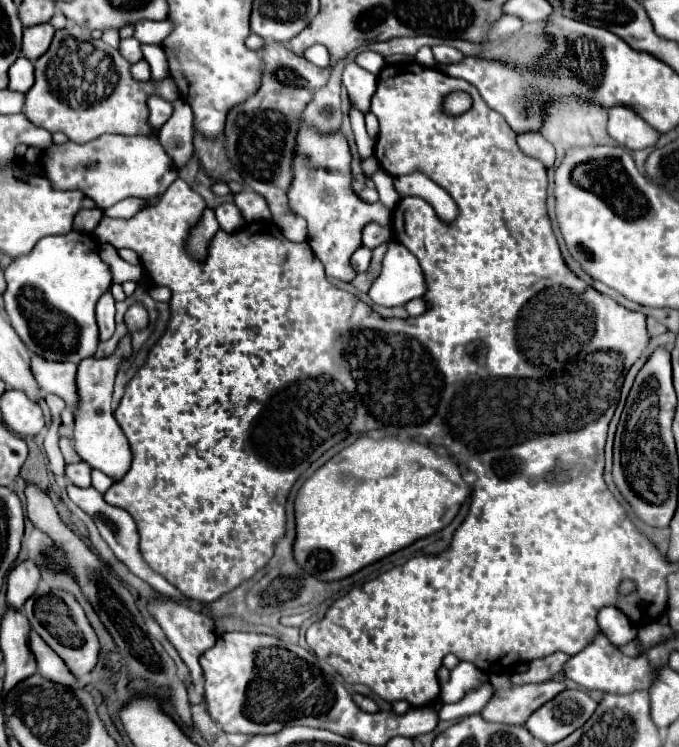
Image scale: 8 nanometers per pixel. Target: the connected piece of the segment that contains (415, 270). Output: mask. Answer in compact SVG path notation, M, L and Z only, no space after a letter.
M390 241L382 271L368 291L370 299L382 307L398 307L424 293L426 283L418 259L404 245Z

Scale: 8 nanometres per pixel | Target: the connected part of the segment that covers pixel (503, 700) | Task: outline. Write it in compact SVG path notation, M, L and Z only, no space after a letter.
M506 673L494 675L490 681L494 683L496 693L482 709L482 717L490 723L506 725L524 725L532 711L540 709L546 701L554 699L566 687L562 681L510 687Z

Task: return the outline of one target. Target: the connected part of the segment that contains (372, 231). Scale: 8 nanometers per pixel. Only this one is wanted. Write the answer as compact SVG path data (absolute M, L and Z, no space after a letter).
M368 223L364 229L362 229L362 245L368 247L368 249L374 249L382 243L388 243L390 241L390 227L386 225L380 225L380 223Z

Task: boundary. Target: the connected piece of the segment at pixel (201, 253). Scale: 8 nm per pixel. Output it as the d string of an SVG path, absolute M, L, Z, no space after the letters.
M204 209L200 221L192 227L192 231L188 235L188 243L186 243L188 255L196 261L204 261L208 253L209 241L218 229L220 229L220 225L218 225L218 221L214 221L214 211Z

